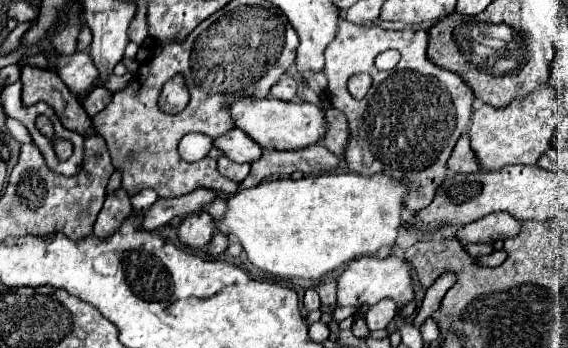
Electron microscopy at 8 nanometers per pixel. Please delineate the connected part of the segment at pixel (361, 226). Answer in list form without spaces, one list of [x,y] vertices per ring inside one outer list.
[[[319,173],[305,175],[297,181],[291,177],[265,179],[263,183],[241,189],[225,199],[227,209],[223,217],[215,221],[215,231],[235,235],[257,269],[287,279],[321,279],[351,259],[375,255],[381,247],[393,247],[403,225],[401,209],[405,191],[405,183],[389,179],[387,175],[365,177],[357,173]]]

